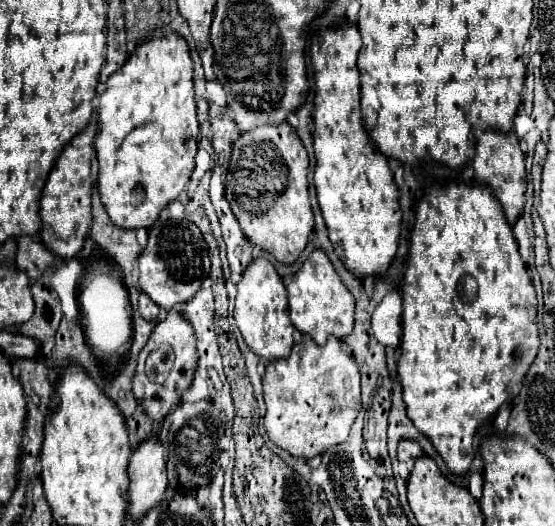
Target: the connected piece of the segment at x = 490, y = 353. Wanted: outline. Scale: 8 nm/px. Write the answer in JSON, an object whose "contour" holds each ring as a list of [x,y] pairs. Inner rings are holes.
{"contour":[[[448,182],[444,186],[432,184],[426,194],[416,202],[416,220],[410,232],[410,246],[408,246],[408,258],[404,268],[404,278],[400,284],[400,296],[402,296],[402,338],[400,338],[400,360],[398,360],[398,376],[402,384],[404,402],[408,408],[408,418],[414,422],[414,426],[426,434],[434,448],[440,452],[444,462],[448,464],[450,472],[464,474],[470,468],[470,462],[474,458],[472,452],[472,438],[476,428],[490,416],[496,414],[498,408],[516,398],[516,392],[520,392],[520,382],[524,374],[528,372],[530,364],[536,358],[538,352],[538,322],[536,322],[536,292],[534,284],[530,280],[530,274],[524,266],[524,260],[518,254],[518,244],[512,236],[510,224],[504,220],[504,214],[500,210],[500,202],[496,202],[496,196],[490,194],[488,184],[478,182]]]}

